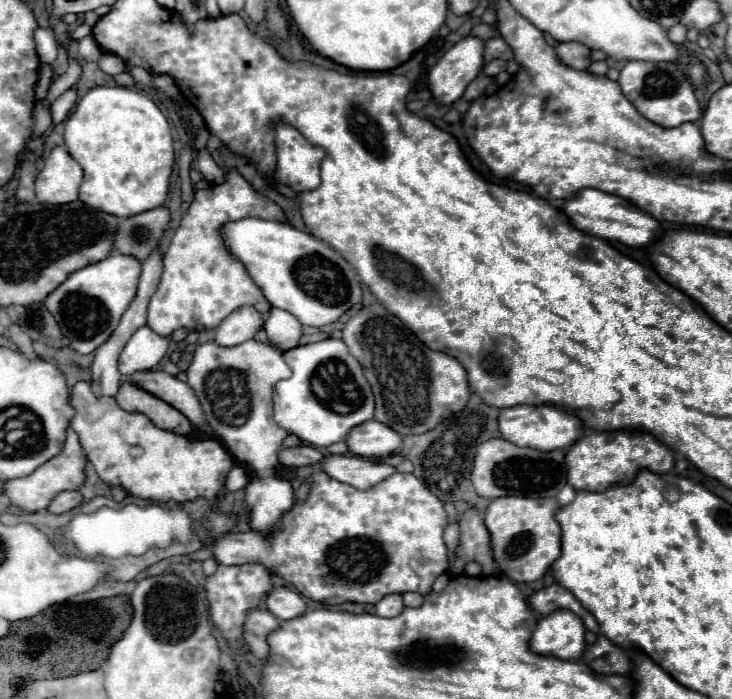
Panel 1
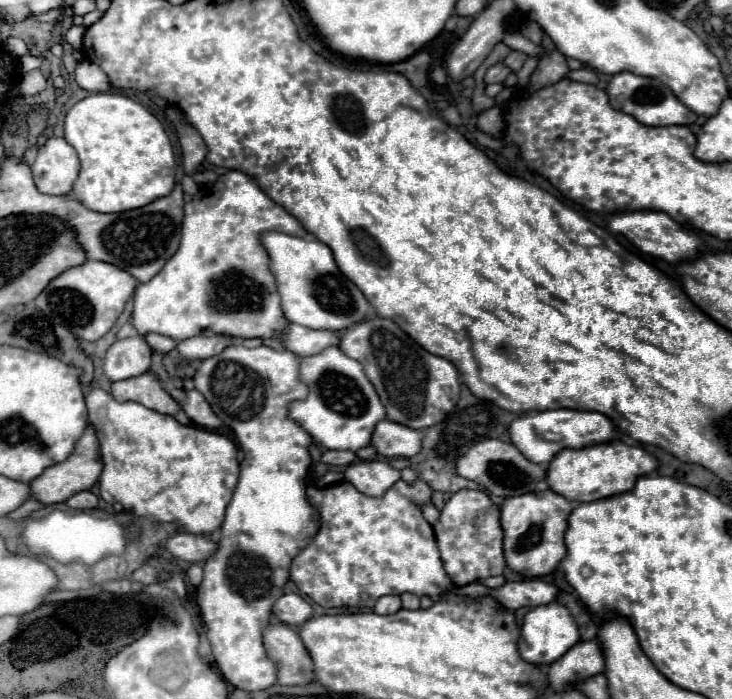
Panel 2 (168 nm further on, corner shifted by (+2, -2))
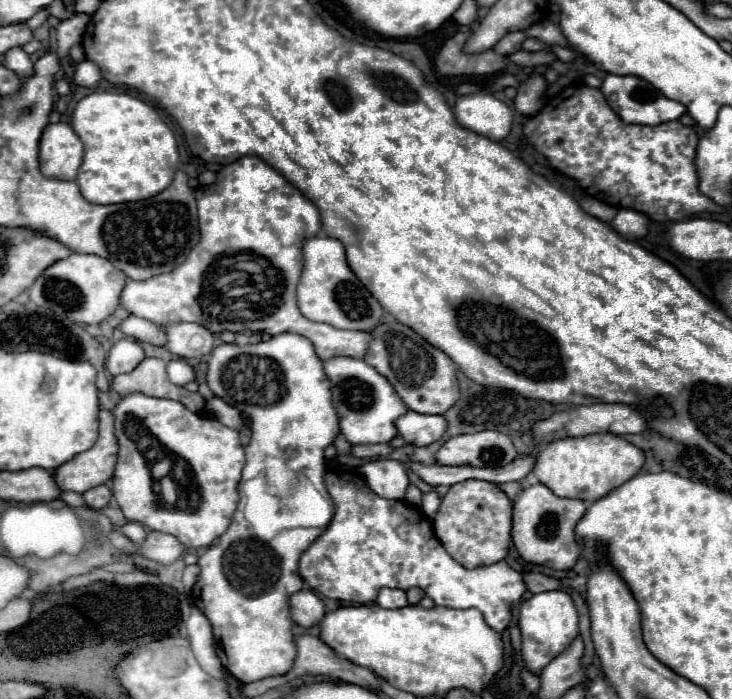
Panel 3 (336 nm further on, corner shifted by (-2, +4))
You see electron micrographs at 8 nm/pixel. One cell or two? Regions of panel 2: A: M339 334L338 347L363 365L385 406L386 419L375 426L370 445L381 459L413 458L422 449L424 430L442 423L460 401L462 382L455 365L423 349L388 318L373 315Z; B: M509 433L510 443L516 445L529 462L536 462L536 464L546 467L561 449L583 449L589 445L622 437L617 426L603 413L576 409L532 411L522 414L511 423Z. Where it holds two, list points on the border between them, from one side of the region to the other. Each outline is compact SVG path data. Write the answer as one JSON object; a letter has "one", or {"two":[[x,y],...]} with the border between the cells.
{"A":{"two":[[386,418],[405,425],[423,430]]},"B":"one"}

